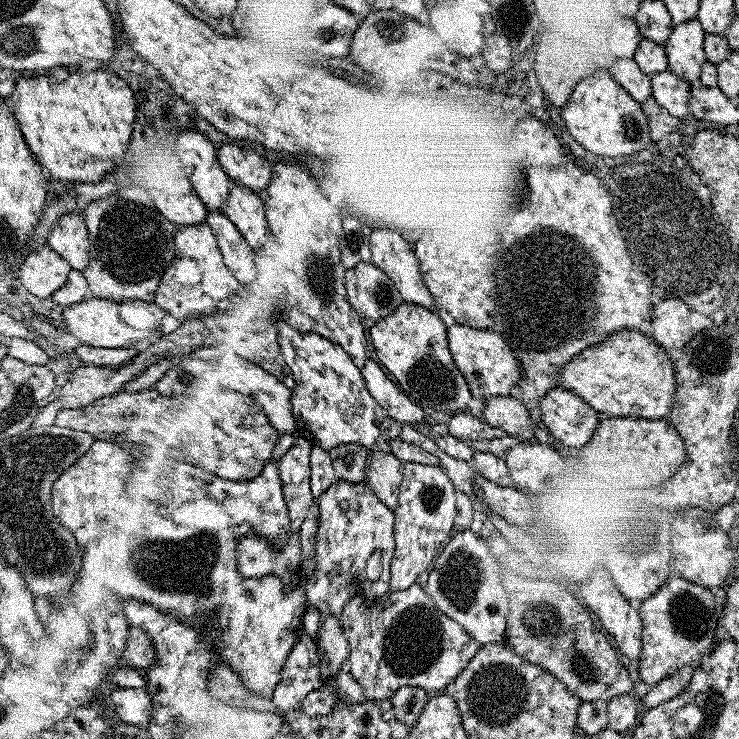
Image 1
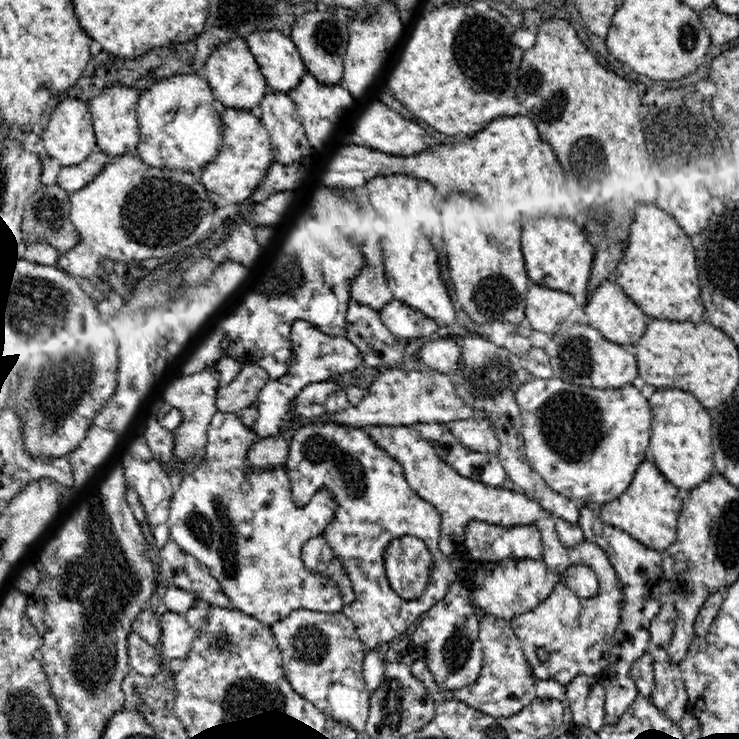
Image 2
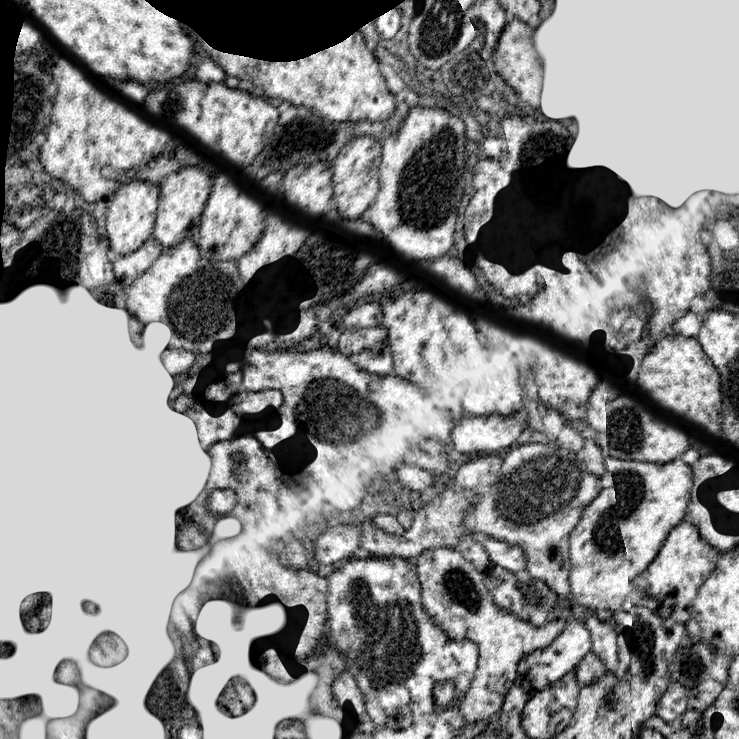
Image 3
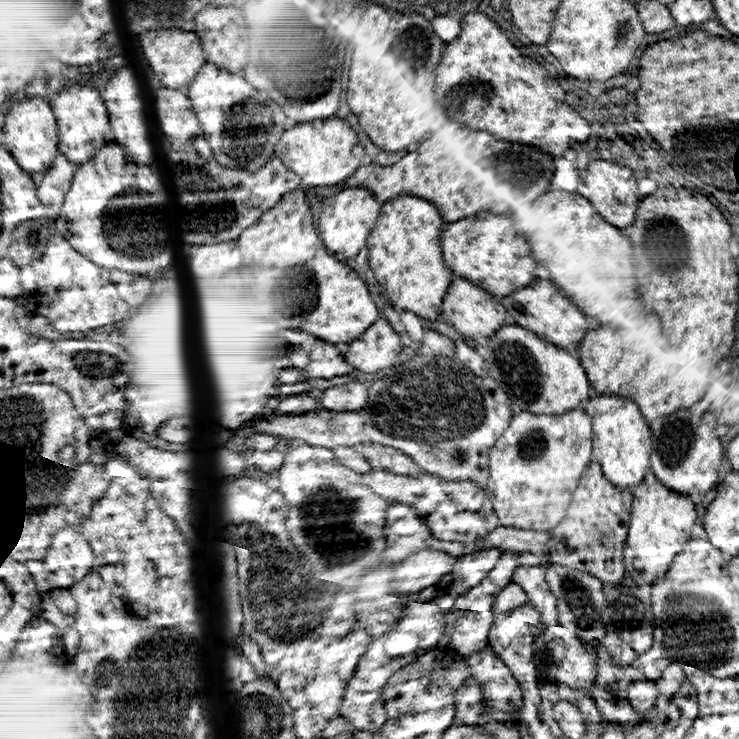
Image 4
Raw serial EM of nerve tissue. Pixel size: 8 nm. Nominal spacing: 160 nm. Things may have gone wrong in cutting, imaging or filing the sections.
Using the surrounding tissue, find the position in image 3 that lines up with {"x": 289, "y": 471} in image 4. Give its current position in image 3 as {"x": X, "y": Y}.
{"x": 418, "y": 550}

